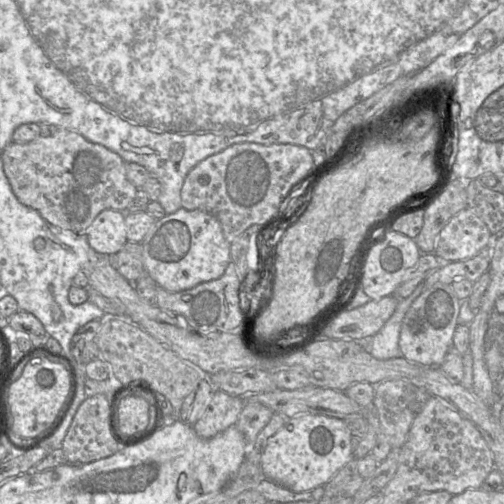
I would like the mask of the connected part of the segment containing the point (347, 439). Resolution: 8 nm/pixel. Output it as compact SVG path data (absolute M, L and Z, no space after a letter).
M304 414L287 419L287 423L275 435L269 438L266 447L264 448L262 453L259 454L259 465L261 466L261 469L266 479L274 481L294 492L307 492L319 486L325 486L338 473L338 471L342 469L352 459L355 459L353 458L352 451L352 437L344 419L325 415Z

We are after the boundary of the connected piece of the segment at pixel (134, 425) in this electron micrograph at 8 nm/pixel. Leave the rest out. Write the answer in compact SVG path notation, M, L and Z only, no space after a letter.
M128 395L117 405L114 427L121 436L143 431L149 426L149 402L140 396Z

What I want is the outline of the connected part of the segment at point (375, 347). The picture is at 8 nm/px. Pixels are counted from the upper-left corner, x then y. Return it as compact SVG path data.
M424 281L406 298L398 300L392 316L370 339L363 342L364 348L376 359L388 360L403 357L399 347L399 336L403 318L411 304L425 290Z

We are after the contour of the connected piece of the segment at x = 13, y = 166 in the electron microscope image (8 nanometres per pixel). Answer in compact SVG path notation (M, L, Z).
M59 129L53 136L39 136L33 141L27 143L11 142L1 152L1 159L3 162L5 175L17 199L25 206L36 210L42 216L42 218L50 224L61 229L71 231L78 236L86 236L88 228L99 213L105 209L113 209L118 211L125 210L138 193L138 188L133 185L126 176L126 162L117 153L107 149L103 145L87 140L75 131L70 131L67 129Z

